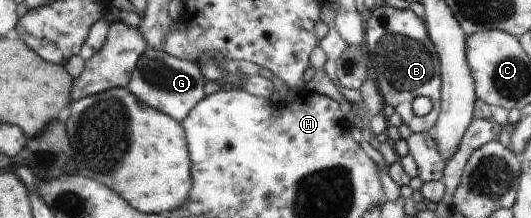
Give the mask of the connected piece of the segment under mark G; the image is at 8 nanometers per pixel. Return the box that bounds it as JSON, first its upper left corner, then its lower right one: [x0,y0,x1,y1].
[127,47,206,123]

